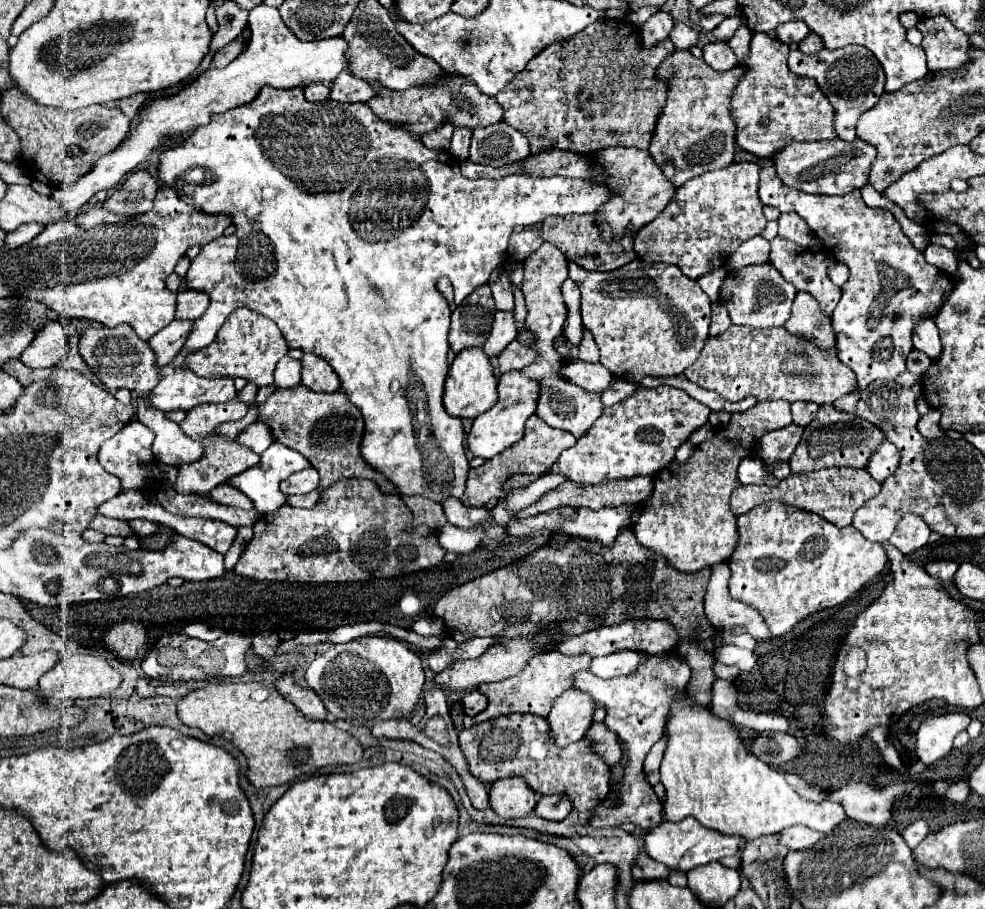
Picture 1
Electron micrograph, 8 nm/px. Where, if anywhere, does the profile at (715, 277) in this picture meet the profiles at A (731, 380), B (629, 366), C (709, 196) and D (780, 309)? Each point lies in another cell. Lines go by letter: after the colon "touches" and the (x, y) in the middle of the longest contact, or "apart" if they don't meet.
A: apart
B: touches (704, 291)
C: touches (709, 270)
D: touches (720, 286)

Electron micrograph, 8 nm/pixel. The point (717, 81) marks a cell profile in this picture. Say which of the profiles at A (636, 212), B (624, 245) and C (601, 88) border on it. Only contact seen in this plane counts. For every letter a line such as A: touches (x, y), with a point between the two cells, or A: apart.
A: touches (661, 169)
B: apart
C: touches (665, 98)

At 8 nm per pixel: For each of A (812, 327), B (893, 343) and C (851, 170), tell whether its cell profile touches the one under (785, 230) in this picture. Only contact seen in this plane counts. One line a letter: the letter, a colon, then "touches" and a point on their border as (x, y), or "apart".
A: apart
B: touches (803, 219)
C: apart

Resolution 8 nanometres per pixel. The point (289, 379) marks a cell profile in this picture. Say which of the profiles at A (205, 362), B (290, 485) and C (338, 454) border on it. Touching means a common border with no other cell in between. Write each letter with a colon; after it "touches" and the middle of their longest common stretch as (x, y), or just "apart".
A: touches (275, 366)
B: apart
C: touches (289, 386)

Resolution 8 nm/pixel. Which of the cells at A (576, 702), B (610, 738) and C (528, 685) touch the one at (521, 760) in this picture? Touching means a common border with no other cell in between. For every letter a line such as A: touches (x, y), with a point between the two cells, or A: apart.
A: touches (553, 738)
B: touches (599, 752)
C: touches (512, 713)

